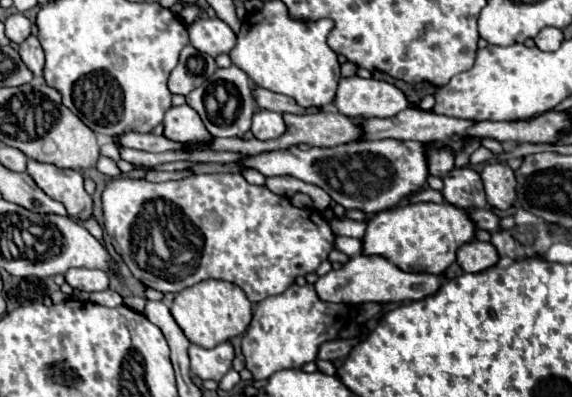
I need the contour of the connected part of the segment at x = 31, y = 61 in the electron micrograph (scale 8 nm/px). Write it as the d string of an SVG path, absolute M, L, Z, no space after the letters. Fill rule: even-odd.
M28 37L22 45L20 45L20 57L24 61L24 65L34 73L34 77L42 77L42 65L44 65L44 53L40 47L40 41L36 37Z

